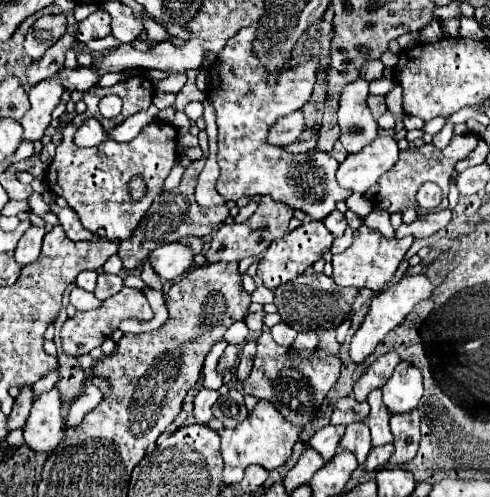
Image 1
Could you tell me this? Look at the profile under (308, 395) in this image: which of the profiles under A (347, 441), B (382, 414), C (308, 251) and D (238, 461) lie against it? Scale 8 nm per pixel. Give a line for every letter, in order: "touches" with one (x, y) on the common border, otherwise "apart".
A: apart
B: apart
C: apart
D: touches (281, 414)

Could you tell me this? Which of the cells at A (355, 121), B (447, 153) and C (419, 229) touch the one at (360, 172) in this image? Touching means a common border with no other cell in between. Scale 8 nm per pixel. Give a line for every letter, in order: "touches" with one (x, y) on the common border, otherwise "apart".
A: touches (364, 146)
B: touches (390, 168)
C: apart

